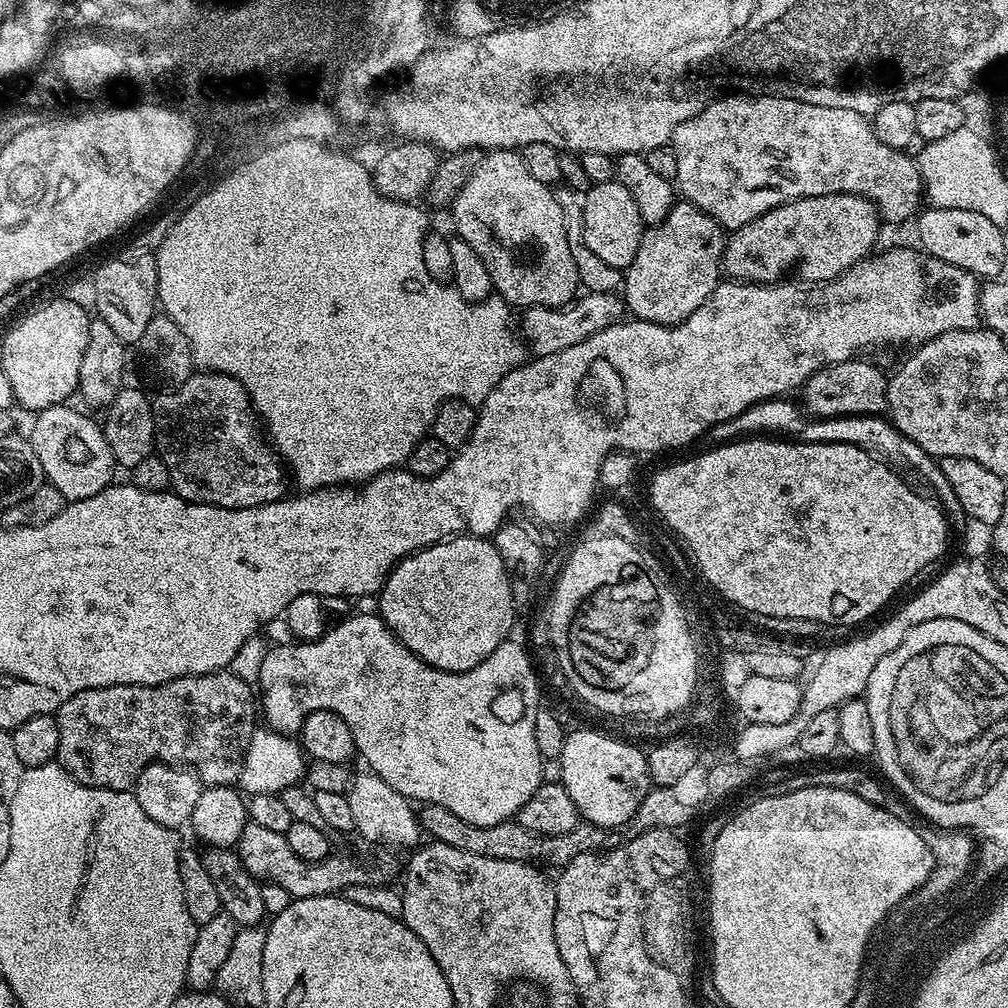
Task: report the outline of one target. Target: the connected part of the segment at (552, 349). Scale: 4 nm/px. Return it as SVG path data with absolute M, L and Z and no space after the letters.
M588 292L577 295L571 304L562 308L527 309L523 313L522 336L530 345L533 357L558 354L558 350L570 350L570 346L578 346L578 342L586 342L586 338L606 330L617 323L625 312L626 305L616 292Z

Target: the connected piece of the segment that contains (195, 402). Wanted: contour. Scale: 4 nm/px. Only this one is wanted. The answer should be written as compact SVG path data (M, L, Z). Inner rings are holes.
M207 370L197 371L188 380L182 382L172 392L164 392L160 397L152 400L152 421L156 431L156 442L154 445L155 455L159 456L160 461L166 466L168 471L168 483L171 491L177 496L188 501L190 504L209 504L219 508L257 508L263 504L274 504L277 500L283 500L286 496L284 492L284 476L286 480L286 468L279 456L276 455L271 443L266 439L257 417L254 415L252 400L248 392L232 376L227 376L221 372L209 372Z

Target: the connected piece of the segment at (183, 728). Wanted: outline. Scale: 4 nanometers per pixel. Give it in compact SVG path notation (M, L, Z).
M221 670L201 676L179 676L161 684L115 684L82 690L54 715L58 722L56 760L86 786L127 792L147 764L159 762L187 766L195 772L201 785L226 787L235 785L242 774L248 744L258 728L258 700L249 681L238 678L230 670Z

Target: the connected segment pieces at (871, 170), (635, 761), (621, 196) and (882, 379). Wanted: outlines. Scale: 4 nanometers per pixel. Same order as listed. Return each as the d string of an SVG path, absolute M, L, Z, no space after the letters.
M724 94L709 102L697 116L677 126L670 143L674 154L678 154L678 174L675 183L678 185L679 195L687 203L694 205L696 208L701 208L707 216L719 222L720 227L725 230L735 230L746 226L746 222L754 222L754 218L758 218L769 212L771 208L777 208L791 200L814 198L815 196L822 196L826 192L845 192L855 196L864 196L876 205L876 211L880 213L881 221L888 223L889 220L892 224L900 224L903 220L908 219L908 221L911 221L922 208L922 203L920 204L922 181L917 161L913 157L911 160L907 151L886 146L886 142L878 142L869 117L854 110L823 108L822 106L814 106L810 102L771 94Z
M581 730L568 734L559 758L562 766L560 783L574 798L574 806L585 821L609 830L623 829L638 810L641 799L650 790L648 758L624 740L604 737L600 732Z
M616 180L593 184L582 196L580 222L586 246L606 262L606 266L614 266L627 270L630 262L634 262L634 254L638 254L638 246L642 242L646 225L642 214L638 214L638 205L630 198L630 190Z
M853 358L841 364L831 364L828 368L818 370L802 386L804 392L804 404L812 411L811 415L816 418L835 418L837 416L875 416L883 413L888 406L888 382L889 377L884 376L880 368L860 360L864 358Z

